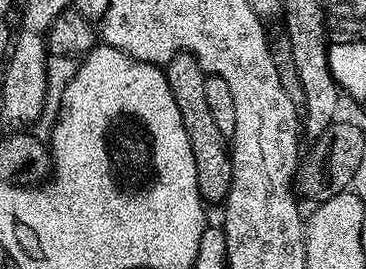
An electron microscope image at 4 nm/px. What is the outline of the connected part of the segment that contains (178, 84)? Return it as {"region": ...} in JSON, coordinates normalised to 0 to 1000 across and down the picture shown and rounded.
{"region":[[[495,201],[478,208],[454,245],[454,279],[464,335],[475,349],[475,379],[486,379],[486,424],[497,424],[497,468],[508,468],[508,513],[519,513],[549,747],[609,751],[620,743],[623,710],[634,703],[634,584],[626,524],[596,483],[563,394],[563,275],[527,208]]]}

